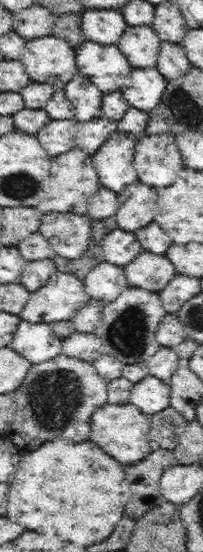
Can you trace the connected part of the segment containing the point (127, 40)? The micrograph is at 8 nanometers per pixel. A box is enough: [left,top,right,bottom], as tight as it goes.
[118,25,162,69]

